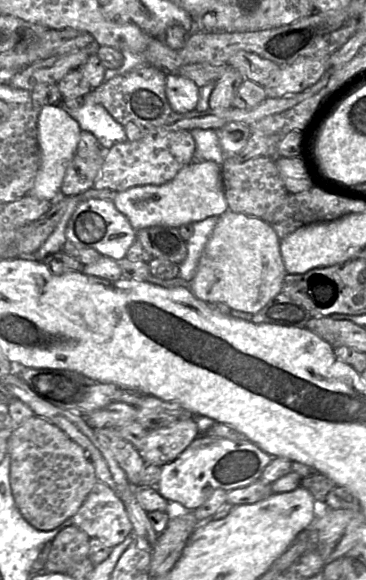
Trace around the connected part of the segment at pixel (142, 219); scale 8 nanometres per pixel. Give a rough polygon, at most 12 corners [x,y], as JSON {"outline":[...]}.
{"outline":[[193,160],[161,185],[117,192],[135,231],[228,210],[221,165]]}

